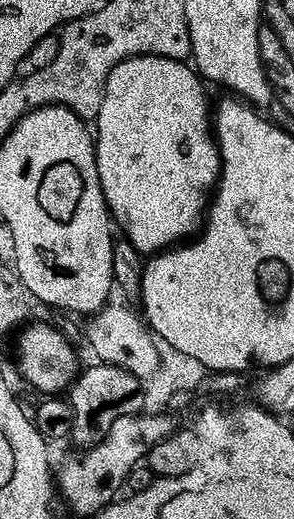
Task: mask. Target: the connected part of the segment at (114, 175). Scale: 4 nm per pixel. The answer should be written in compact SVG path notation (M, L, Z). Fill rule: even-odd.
M146 55L144 57L128 57L126 61L118 63L111 71L111 75L105 84L105 90L101 93L101 106L95 118L95 124L97 124L97 133L95 129L95 152L99 183L105 196L105 205L109 208L116 228L134 245L141 255L159 253L184 242L202 224L203 214L210 204L211 194L214 192L221 172L221 158L214 134L211 132L211 109L205 106L204 87L206 88L202 78L185 61L176 61L170 57Z

